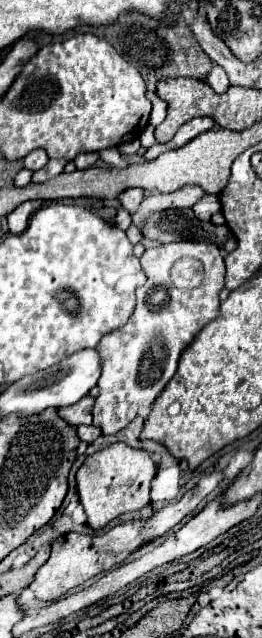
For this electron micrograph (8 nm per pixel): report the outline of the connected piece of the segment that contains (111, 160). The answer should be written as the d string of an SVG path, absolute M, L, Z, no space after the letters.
M117 147L107 148L99 152L100 158L110 167L125 168L129 166Z

